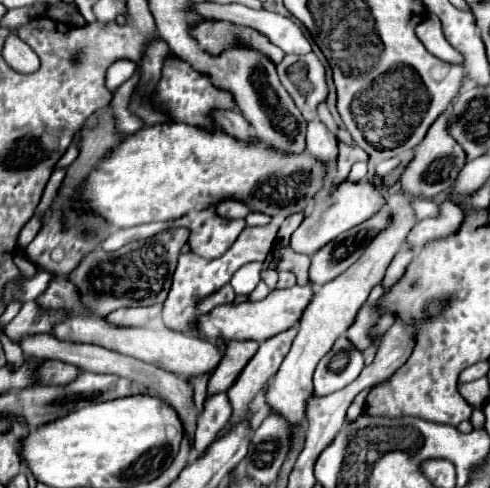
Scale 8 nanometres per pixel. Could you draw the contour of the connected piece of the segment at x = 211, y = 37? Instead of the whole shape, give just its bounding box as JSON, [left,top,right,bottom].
[189,19,285,65]

